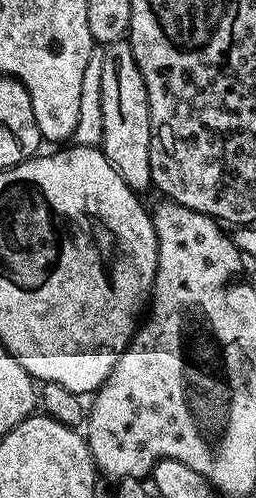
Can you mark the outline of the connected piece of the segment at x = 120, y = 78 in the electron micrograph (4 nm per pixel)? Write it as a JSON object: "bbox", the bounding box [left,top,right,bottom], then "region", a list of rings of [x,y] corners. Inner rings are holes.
{"bbox":[101,38,152,193],"region":[[[126,38],[118,39],[106,44],[101,54],[101,129],[103,141],[101,150],[104,157],[121,173],[121,181],[129,185],[136,193],[143,193],[146,187],[152,186],[151,182],[151,110],[149,97],[145,89],[145,81],[141,77],[141,69],[137,69],[137,57],[133,57],[133,49]]]}

